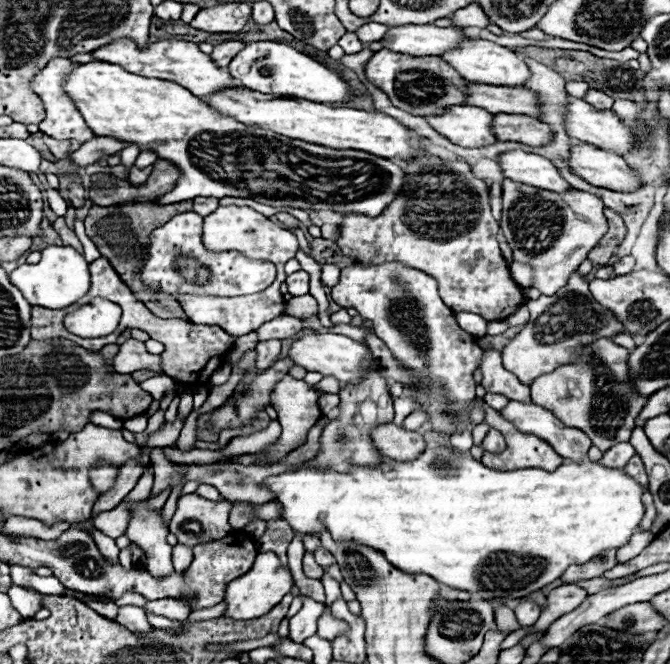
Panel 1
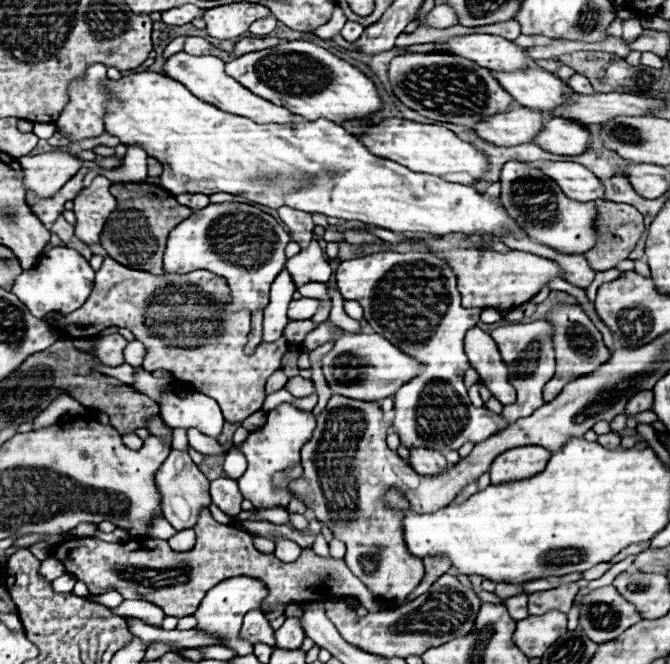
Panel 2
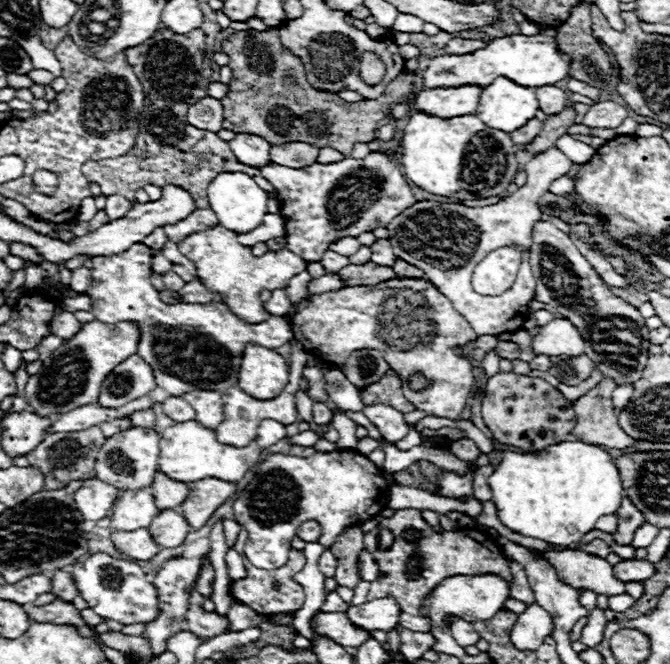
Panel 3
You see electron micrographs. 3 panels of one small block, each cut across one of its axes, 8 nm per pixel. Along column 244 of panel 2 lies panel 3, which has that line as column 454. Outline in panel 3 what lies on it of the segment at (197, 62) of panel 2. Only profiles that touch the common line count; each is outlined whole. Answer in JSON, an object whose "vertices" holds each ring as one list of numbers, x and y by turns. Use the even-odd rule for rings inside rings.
{"vertices":[[460,86,460,88,430,88,422,90,416,98,416,110,438,118,454,118,464,114,474,114,480,100,480,86]]}

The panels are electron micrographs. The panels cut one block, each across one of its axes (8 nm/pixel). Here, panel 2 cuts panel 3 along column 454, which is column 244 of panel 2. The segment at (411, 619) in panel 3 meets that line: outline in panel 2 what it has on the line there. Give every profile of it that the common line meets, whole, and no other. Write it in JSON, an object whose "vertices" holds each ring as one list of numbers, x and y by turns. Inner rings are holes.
{"vertices":[[202,510,196,530,196,546,188,552,170,550,166,540,128,540,122,544,110,544,98,538,76,538,56,544,52,556,60,560,68,574,84,582,90,594,120,592,126,600,148,600,158,604,166,616,190,616,200,606,204,594,218,582,232,576,252,576,266,584,270,596,262,602,262,610,274,604,294,604,310,600,328,600,332,596,354,596,370,612,388,610,376,600,368,588,346,568,344,560,320,558,312,550,302,550,300,558,292,564,280,562,274,554,262,554,252,544,252,534,242,534,244,530,218,524,208,510],[238,532,238,534,236,534],[154,542,154,544,152,544],[158,542,158,544,156,544],[318,576,318,592,316,592]]}

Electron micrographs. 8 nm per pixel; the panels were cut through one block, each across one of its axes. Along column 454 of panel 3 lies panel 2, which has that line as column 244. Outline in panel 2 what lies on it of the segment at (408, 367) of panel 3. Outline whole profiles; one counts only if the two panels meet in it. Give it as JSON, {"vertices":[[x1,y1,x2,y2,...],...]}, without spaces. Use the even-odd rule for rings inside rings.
{"vertices":[[106,256,102,268,96,272,94,290,84,306,70,314,48,312,42,320,68,338,96,336,110,326,130,328,136,340,146,346,144,370,170,372,172,378,192,384,195,391,214,398,228,422,242,422,262,408,266,398,264,384,268,376,280,368,288,342,286,338,270,344,260,342,256,352,246,356,244,346,250,332,250,312,228,312,228,300,226,280,208,270,196,270,182,276,152,276,148,272,128,270]]}

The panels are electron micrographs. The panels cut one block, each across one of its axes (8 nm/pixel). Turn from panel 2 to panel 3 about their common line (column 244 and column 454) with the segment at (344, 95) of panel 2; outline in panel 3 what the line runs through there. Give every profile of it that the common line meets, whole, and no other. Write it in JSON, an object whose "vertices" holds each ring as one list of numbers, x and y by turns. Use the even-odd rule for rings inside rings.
{"vertices":[[504,36,488,42,482,50,470,52,470,54,446,54,436,56,428,60,428,68,424,70,424,86,426,88,454,88,454,86,490,86,492,80,498,76,504,76,520,86,528,88,540,88,548,84,556,84,564,78,568,78,570,70,570,58,560,54,556,40,552,36]]}

